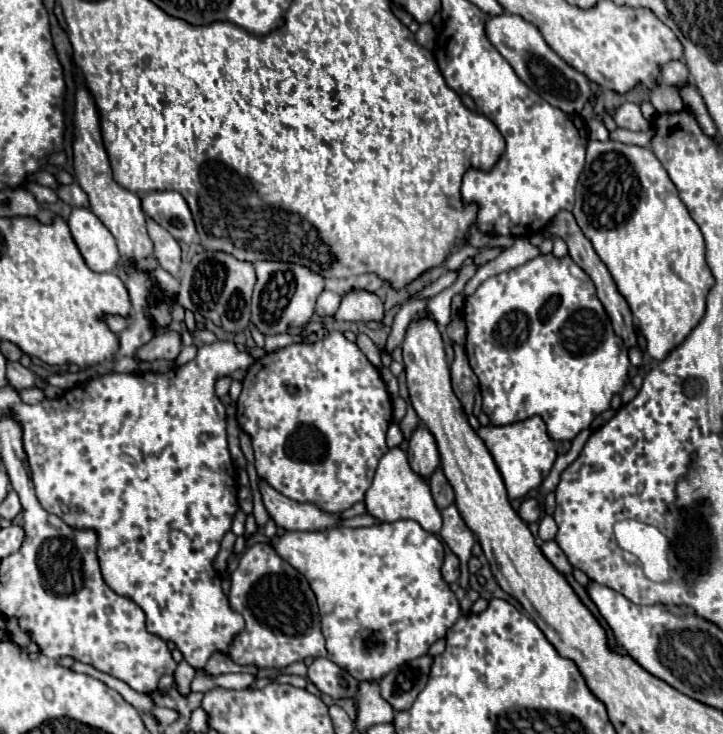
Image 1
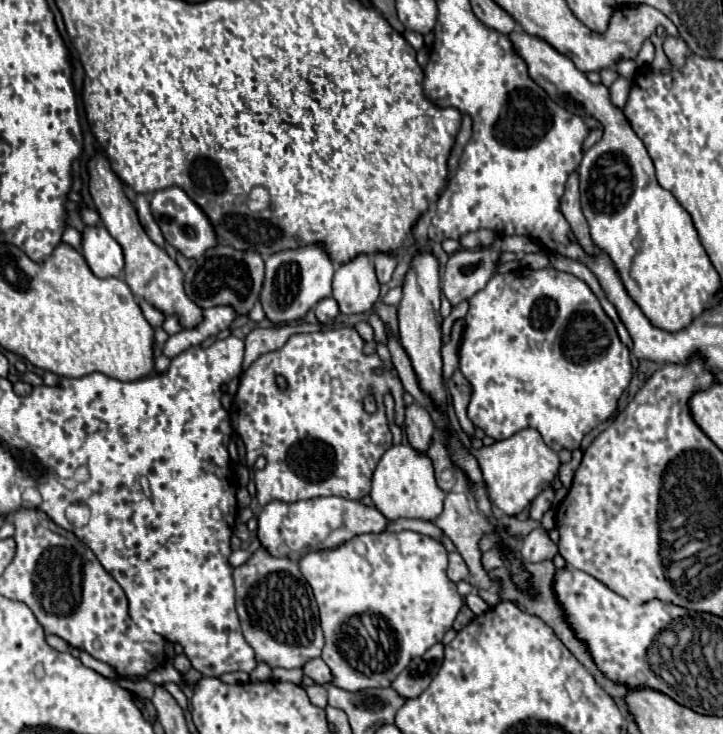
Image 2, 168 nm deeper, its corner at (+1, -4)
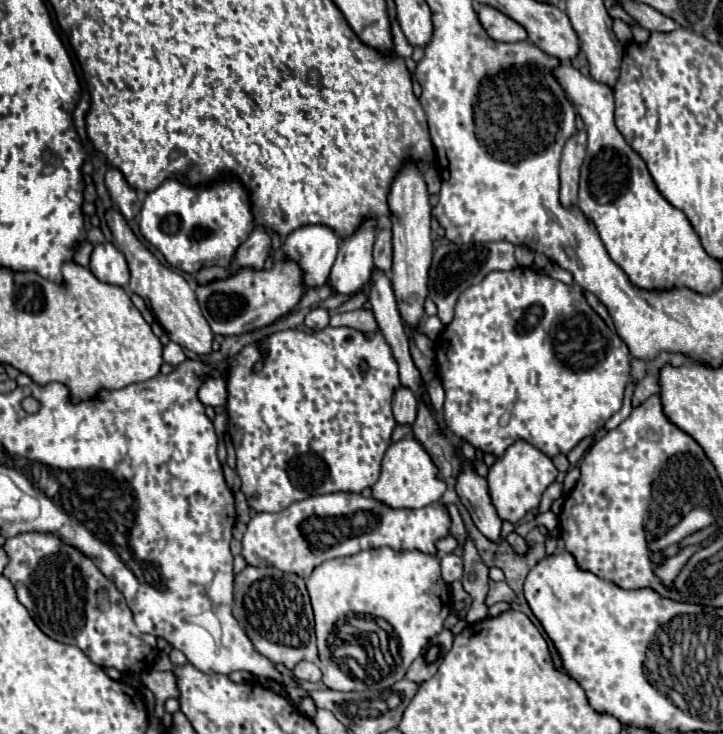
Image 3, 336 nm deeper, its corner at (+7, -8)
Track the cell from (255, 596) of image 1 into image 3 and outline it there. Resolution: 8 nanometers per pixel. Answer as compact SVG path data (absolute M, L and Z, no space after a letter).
M247 565L235 575L233 617L251 639L257 653L273 663L285 665L289 671L303 659L317 663L313 611L305 581L295 573L285 573L275 567Z

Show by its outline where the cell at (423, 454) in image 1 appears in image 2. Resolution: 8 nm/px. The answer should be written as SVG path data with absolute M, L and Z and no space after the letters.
M411 403L405 409L405 433L409 443L417 449L417 451L427 451L433 433L435 433L435 425L431 423L431 415L427 415L427 409Z

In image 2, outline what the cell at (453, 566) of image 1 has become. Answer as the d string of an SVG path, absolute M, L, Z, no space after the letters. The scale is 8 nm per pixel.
M457 551L449 553L449 569L447 569L447 575L455 583L469 577L469 567L467 567L467 563L463 561L463 557Z

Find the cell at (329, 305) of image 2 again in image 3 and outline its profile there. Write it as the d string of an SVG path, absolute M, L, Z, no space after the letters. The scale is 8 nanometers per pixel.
M315 307L305 317L305 327L309 329L325 329L329 325L329 311L323 307Z

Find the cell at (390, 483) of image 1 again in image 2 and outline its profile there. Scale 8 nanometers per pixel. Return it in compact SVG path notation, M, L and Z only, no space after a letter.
M407 443L393 445L383 459L379 461L375 475L373 475L373 487L371 487L371 499L375 507L387 517L387 519L427 519L435 521L437 515L443 511L443 499L445 493L439 489L433 473L433 463L427 457L427 453L421 453L413 449Z

